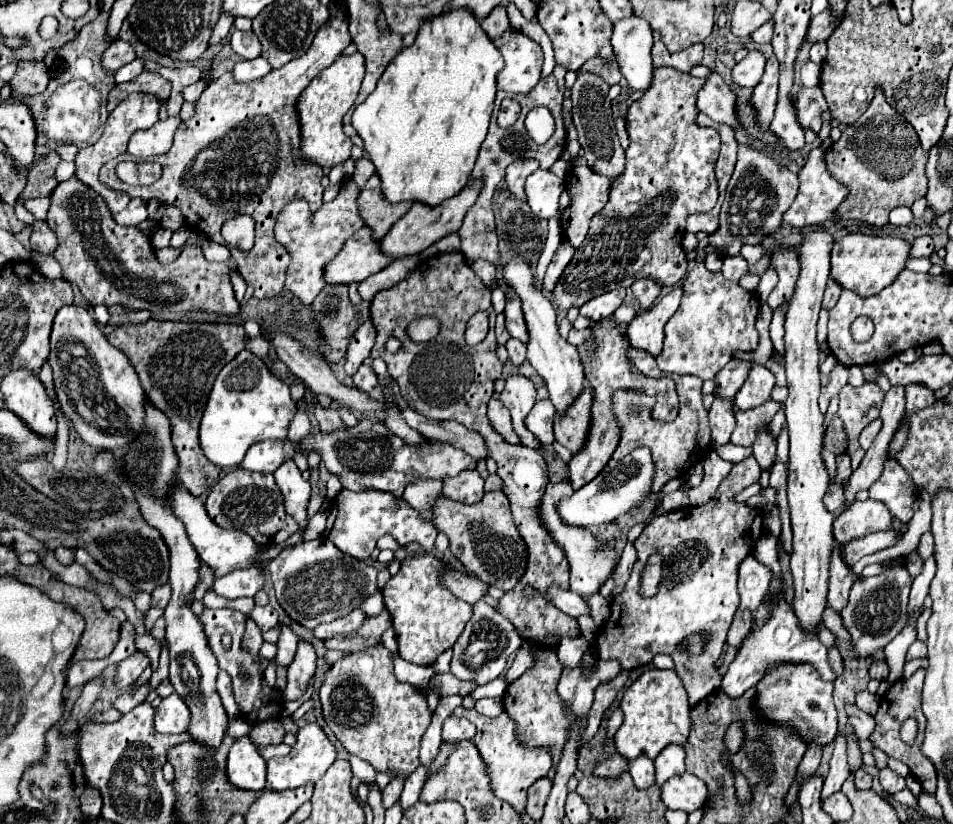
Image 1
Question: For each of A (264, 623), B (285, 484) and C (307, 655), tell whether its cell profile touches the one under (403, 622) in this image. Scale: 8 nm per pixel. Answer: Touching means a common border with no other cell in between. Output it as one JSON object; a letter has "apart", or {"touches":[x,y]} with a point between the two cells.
{"A":"apart","B":"apart","C":"apart"}

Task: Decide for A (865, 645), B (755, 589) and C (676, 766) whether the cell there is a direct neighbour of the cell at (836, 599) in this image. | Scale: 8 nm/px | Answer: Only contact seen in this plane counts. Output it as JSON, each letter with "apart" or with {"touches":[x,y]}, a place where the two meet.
{"A":{"touches":[848,596]},"B":"apart","C":"apart"}

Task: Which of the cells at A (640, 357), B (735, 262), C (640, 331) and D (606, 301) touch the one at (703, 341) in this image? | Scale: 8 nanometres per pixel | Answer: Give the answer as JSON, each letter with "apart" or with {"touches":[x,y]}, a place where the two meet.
{"A":{"touches":[659,367]},"B":{"touches":[728,278]},"C":{"touches":[668,320]},"D":"apart"}

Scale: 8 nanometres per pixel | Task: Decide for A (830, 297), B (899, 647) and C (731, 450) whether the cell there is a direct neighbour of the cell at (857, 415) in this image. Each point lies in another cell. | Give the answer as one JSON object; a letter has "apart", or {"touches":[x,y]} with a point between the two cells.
{"A":"apart","B":"apart","C":"apart"}

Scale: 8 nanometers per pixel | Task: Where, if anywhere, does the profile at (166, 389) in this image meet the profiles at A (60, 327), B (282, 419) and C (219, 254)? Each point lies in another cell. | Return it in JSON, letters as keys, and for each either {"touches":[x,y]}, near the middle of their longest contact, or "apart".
{"A":{"touches":[130,363]},"B":{"touches":[203,411]},"C":"apart"}

